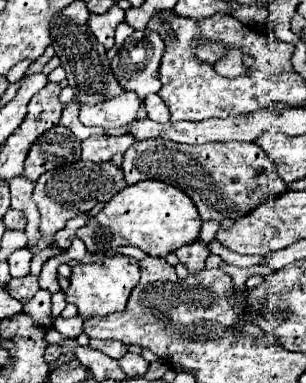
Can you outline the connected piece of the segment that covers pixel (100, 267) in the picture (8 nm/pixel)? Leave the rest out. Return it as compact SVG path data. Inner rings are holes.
M113 256L97 260L93 264L75 264L69 276L69 288L65 290L65 300L75 304L81 318L107 316L113 312L123 312L131 290L139 282L139 264L127 256Z

